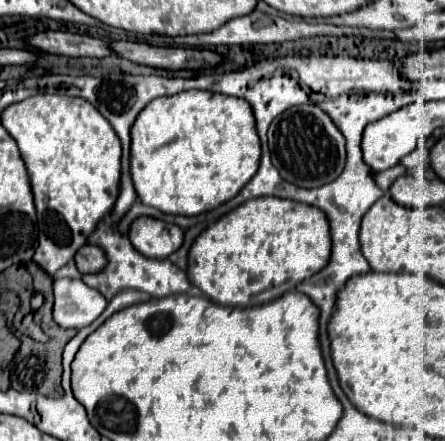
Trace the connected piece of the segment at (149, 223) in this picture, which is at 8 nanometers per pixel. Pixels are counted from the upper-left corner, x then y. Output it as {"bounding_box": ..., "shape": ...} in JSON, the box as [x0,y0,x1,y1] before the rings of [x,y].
{"bounding_box":[129,218,183,260],"shape":[[[137,218],[131,224],[129,240],[137,252],[147,258],[165,260],[177,252],[183,244],[183,230],[175,224],[155,220],[155,218]]]}

